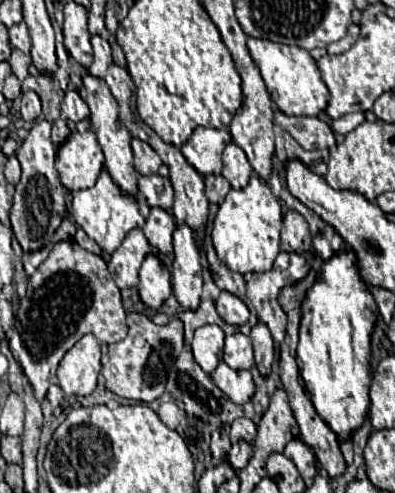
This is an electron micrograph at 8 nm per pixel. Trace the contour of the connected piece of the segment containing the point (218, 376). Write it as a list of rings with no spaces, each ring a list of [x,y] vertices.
[[[219,360],[211,378],[235,404],[249,402],[253,392],[255,392],[251,372],[249,370],[233,370],[223,360]]]

